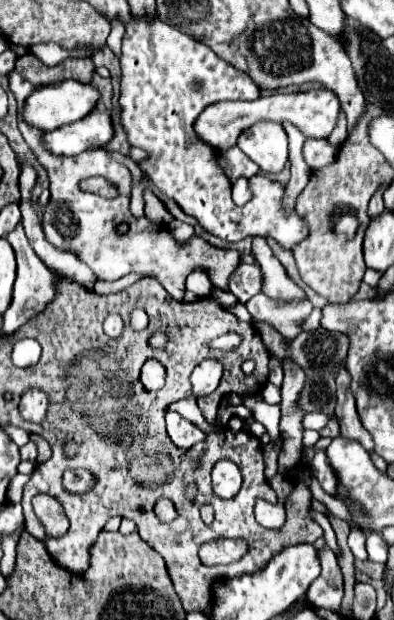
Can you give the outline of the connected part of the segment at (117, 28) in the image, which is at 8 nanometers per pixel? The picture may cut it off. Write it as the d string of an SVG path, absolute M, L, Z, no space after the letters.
M120 19L116 21L110 21L110 25L112 25L112 31L110 31L110 37L108 37L108 47L116 53L116 55L120 55L120 43L122 43L122 37L124 37L124 23L120 23Z

